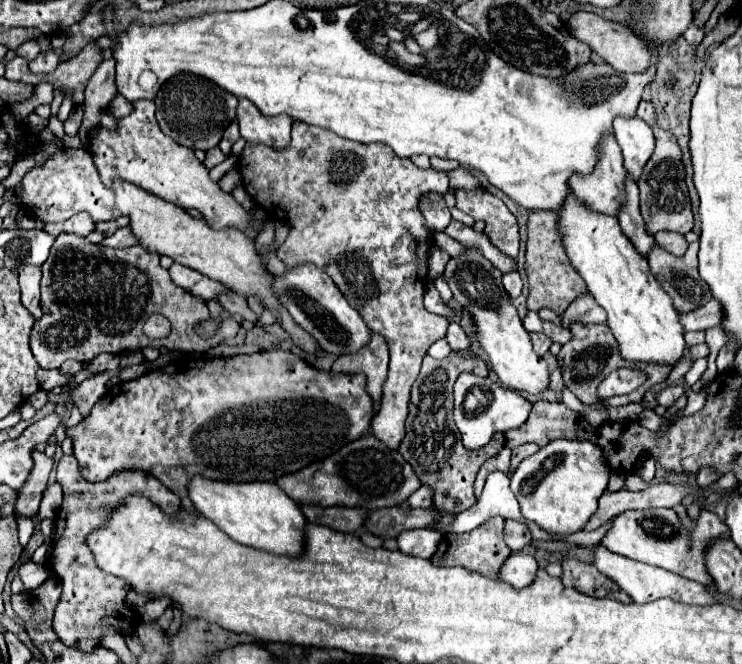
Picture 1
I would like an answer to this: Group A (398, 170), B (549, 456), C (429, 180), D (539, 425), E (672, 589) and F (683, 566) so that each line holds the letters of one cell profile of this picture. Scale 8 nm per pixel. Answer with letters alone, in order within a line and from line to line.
A C
B
D
E
F

